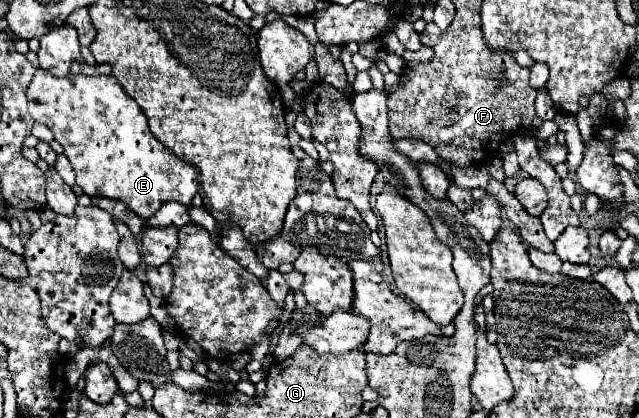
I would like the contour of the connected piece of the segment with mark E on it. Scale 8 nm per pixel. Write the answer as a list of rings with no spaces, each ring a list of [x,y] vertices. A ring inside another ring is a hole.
[[[37,69],[33,81],[27,87],[29,99],[29,113],[37,123],[47,125],[55,139],[63,145],[63,153],[69,157],[75,173],[77,185],[89,197],[111,197],[125,203],[131,211],[139,217],[151,217],[159,205],[167,201],[177,201],[181,205],[191,207],[191,201],[199,189],[199,177],[193,165],[181,161],[167,149],[149,129],[147,117],[141,113],[141,107],[123,91],[113,75],[67,75],[67,77],[53,77],[43,69]]]

